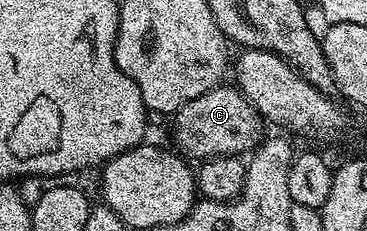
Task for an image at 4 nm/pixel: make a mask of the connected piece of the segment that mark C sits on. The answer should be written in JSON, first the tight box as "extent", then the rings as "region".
{"extent":[171,84,266,160],"region":[[[221,84],[210,92],[202,92],[202,96],[194,96],[194,100],[176,110],[171,122],[172,134],[176,137],[175,149],[195,160],[247,155],[260,145],[265,133],[263,130],[266,129],[258,111],[249,104],[244,93],[232,84]]]}

